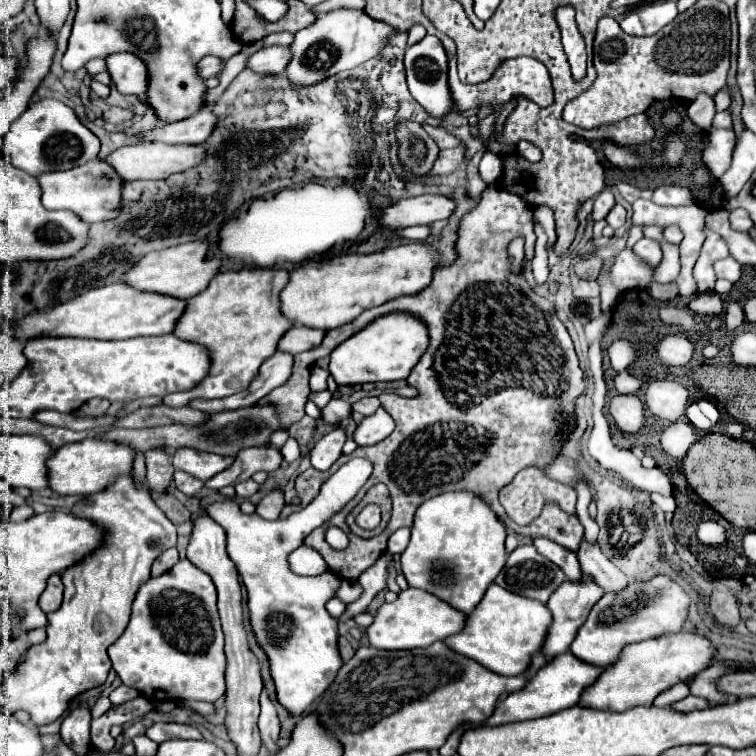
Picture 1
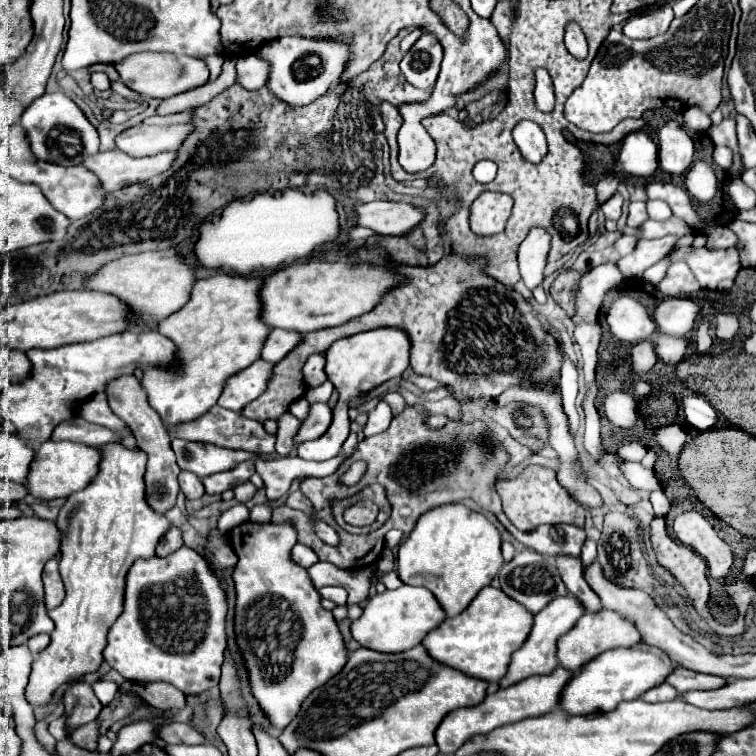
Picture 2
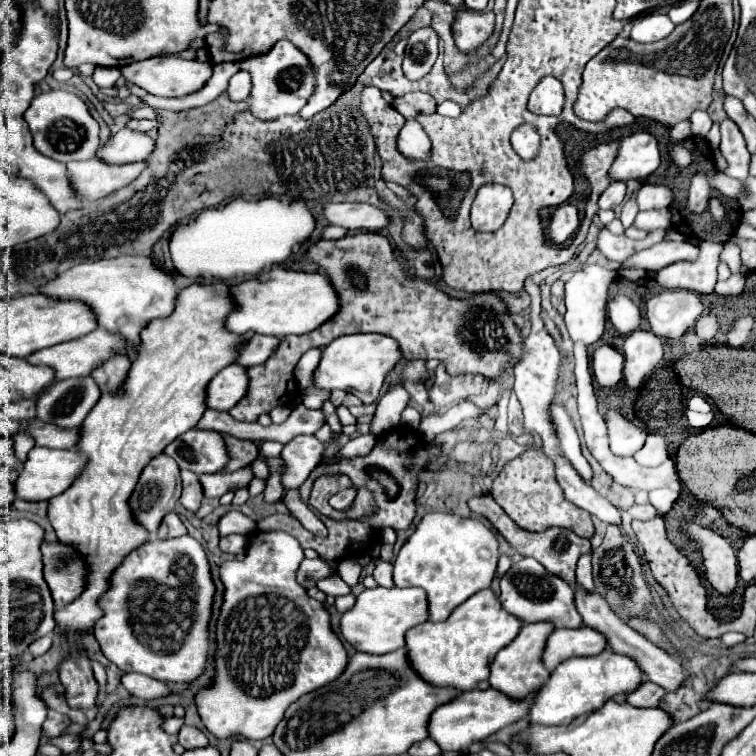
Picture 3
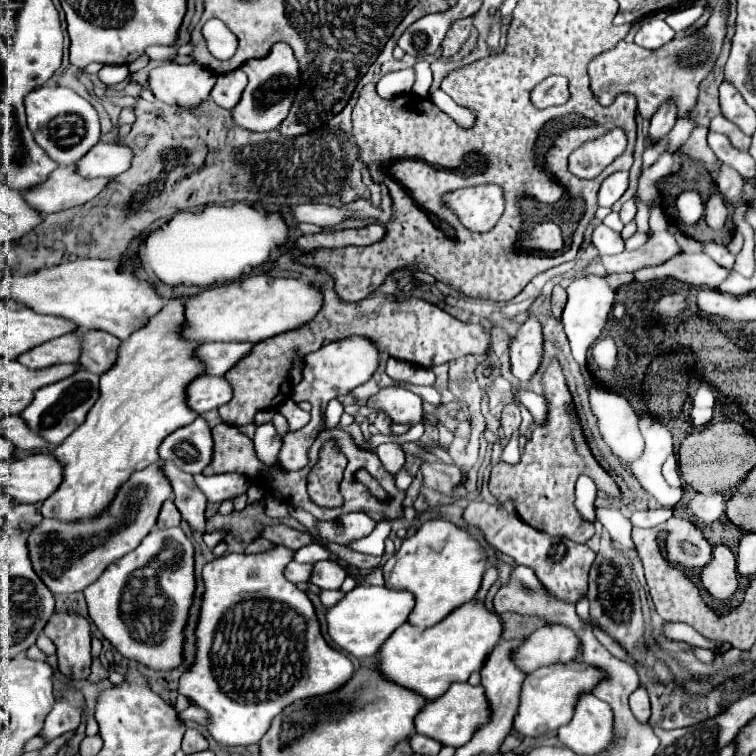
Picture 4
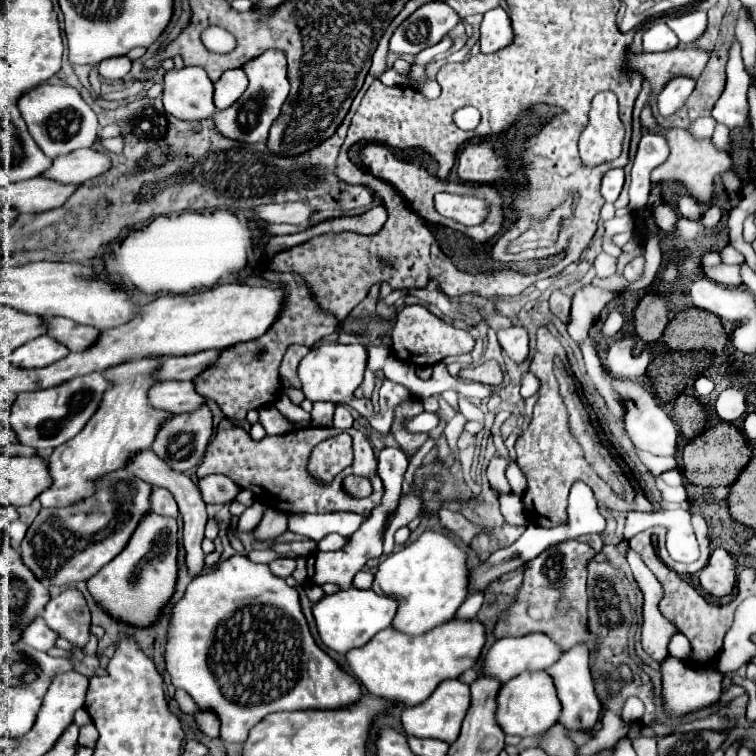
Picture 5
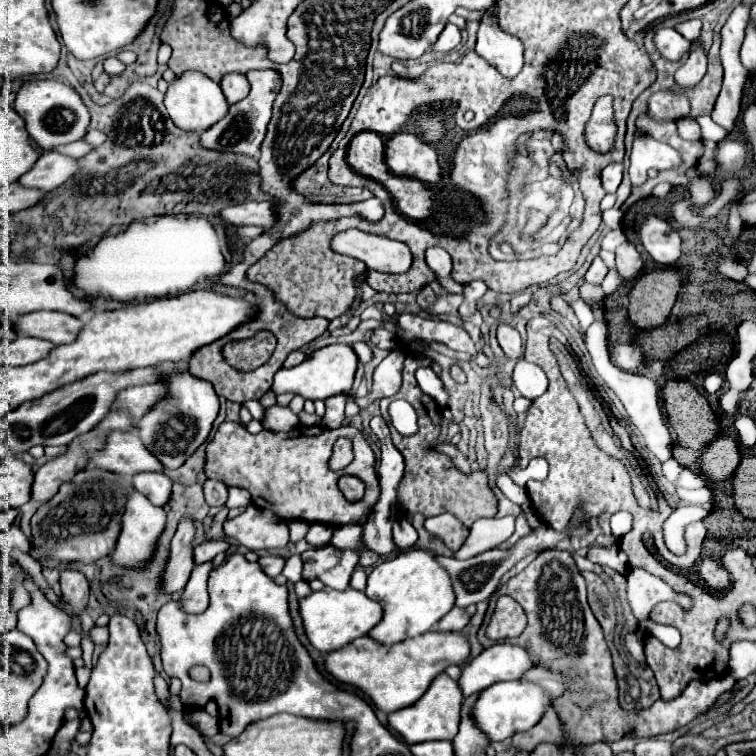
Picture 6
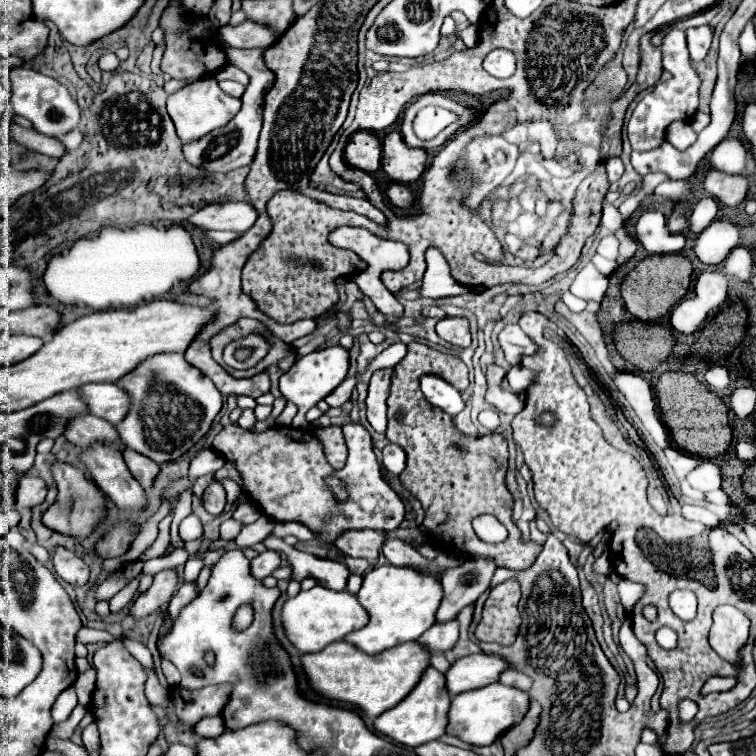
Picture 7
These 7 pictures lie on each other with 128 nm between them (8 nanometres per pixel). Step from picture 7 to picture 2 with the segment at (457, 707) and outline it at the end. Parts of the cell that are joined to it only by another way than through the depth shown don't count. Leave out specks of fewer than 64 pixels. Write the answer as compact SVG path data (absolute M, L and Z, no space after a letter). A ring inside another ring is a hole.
M644 642L602 652L588 664L584 664L578 672L574 672L572 680L560 692L560 710L568 714L592 714L592 712L608 712L614 710L622 700L636 700L642 692L658 686L672 672L672 660L658 648L648 646Z

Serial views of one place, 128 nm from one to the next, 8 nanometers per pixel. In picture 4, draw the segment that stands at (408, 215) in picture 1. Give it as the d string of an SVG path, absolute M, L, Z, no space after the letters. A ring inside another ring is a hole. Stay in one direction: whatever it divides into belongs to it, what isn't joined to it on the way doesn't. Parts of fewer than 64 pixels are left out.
M318 202L290 206L288 212L296 222L310 222L310 224L316 224L316 226L322 226L322 228L334 226L348 216L348 212L344 208L334 208L334 206L318 204Z

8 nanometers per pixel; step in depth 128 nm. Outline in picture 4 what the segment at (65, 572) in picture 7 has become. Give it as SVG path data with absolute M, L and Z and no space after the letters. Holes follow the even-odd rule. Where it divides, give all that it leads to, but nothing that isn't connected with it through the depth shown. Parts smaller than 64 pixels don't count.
M56 612L48 620L44 634L58 648L58 668L72 678L88 678L90 674L90 622L80 614Z

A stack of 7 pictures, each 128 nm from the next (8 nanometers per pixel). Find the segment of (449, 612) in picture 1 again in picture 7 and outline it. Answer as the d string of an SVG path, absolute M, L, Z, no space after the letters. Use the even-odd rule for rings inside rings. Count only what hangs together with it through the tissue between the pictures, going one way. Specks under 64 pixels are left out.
M320 584L312 590L302 590L298 596L288 598L282 606L282 628L286 638L294 644L296 650L302 654L306 652L320 652L324 646L342 640L348 632L362 628L368 622L368 614L360 608L358 598L346 590L334 592Z

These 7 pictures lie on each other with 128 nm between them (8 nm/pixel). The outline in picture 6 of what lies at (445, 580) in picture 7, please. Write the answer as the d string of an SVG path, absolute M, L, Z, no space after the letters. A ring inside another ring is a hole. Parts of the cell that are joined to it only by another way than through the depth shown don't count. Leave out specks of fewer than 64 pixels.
M400 518L400 520L394 522L394 540L396 540L396 546L398 546L398 548L404 548L404 550L416 546L418 532L416 532L414 526L410 524L410 520ZM542 526L542 528L536 528L532 530L532 534L524 540L520 540L512 550L488 550L488 552L482 552L474 558L468 558L468 560L456 560L456 558L446 558L446 556L436 556L438 564L446 568L450 580L452 580L452 588L454 588L454 594L456 594L456 606L458 608L466 608L468 604L478 604L482 600L488 600L490 594L496 590L502 574L506 574L520 558L524 558L528 552L532 550L546 550L546 548L554 548L554 544L562 538L566 538L568 534L566 532L556 532L548 526Z

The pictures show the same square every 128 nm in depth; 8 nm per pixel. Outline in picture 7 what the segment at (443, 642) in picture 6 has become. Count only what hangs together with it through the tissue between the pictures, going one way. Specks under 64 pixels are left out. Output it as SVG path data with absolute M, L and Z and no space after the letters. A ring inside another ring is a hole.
M332 642L320 652L304 654L300 662L312 692L330 702L350 704L374 720L388 708L396 706L412 690L428 666L428 658L430 654L424 652L424 648L416 642L398 644L374 656L364 654L348 642Z

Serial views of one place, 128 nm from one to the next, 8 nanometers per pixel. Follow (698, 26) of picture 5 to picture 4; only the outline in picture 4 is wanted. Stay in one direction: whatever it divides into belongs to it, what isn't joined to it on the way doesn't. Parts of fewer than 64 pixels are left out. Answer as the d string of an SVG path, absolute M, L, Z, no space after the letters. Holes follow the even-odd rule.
M694 4L694 6L686 8L686 10L668 14L668 16L666 16L666 22L674 28L676 34L680 34L680 32L688 30L688 28L690 28L702 14L704 14L704 6L702 6L702 4Z

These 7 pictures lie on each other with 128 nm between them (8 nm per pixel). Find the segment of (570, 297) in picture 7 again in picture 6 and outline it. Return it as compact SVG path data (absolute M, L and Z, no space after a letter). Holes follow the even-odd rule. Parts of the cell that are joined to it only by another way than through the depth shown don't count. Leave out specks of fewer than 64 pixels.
M574 300L574 302L570 302L570 306L572 306L572 310L576 312L576 316L578 316L578 320L580 320L582 330L586 330L586 328L594 322L590 306L588 306L584 300Z

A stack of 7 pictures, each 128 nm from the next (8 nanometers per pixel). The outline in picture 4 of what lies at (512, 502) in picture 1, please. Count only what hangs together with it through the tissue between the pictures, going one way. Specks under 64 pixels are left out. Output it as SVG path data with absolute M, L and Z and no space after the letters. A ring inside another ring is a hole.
M550 358L550 366L544 370L542 384L544 384L544 398L548 402L548 412L552 412L552 418L546 416L544 424L534 426L532 436L526 442L518 464L510 466L500 462L492 468L488 488L492 496L502 504L508 498L514 498L516 514L532 528L554 536L564 536L570 538L572 542L583 544L594 534L594 526L584 522L574 506L574 482L578 476L585 474L591 477L598 490L605 492L608 497L621 498L621 493L610 475L598 461L596 462L584 440L579 424L572 424L570 414L566 412L566 404L570 404L572 396L568 392L566 378L562 374L562 366L556 358ZM558 430L562 430L564 436L558 436Z

